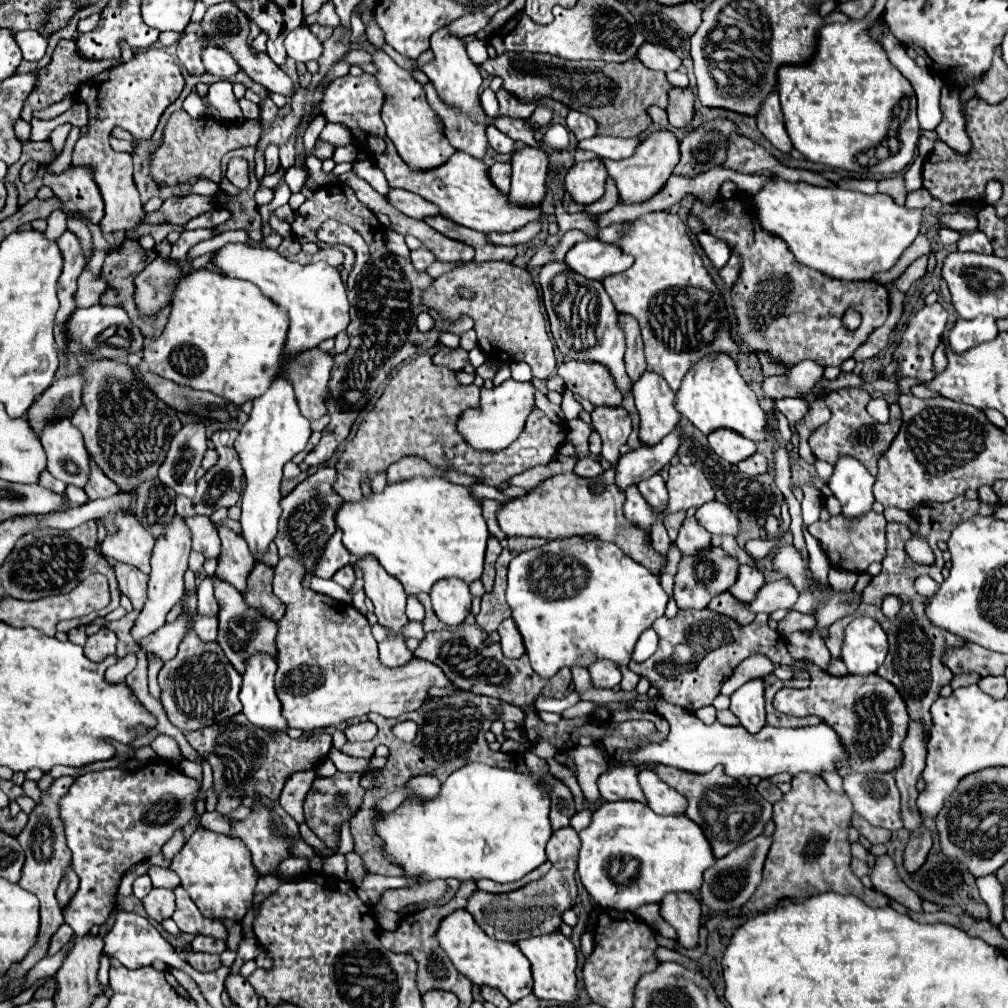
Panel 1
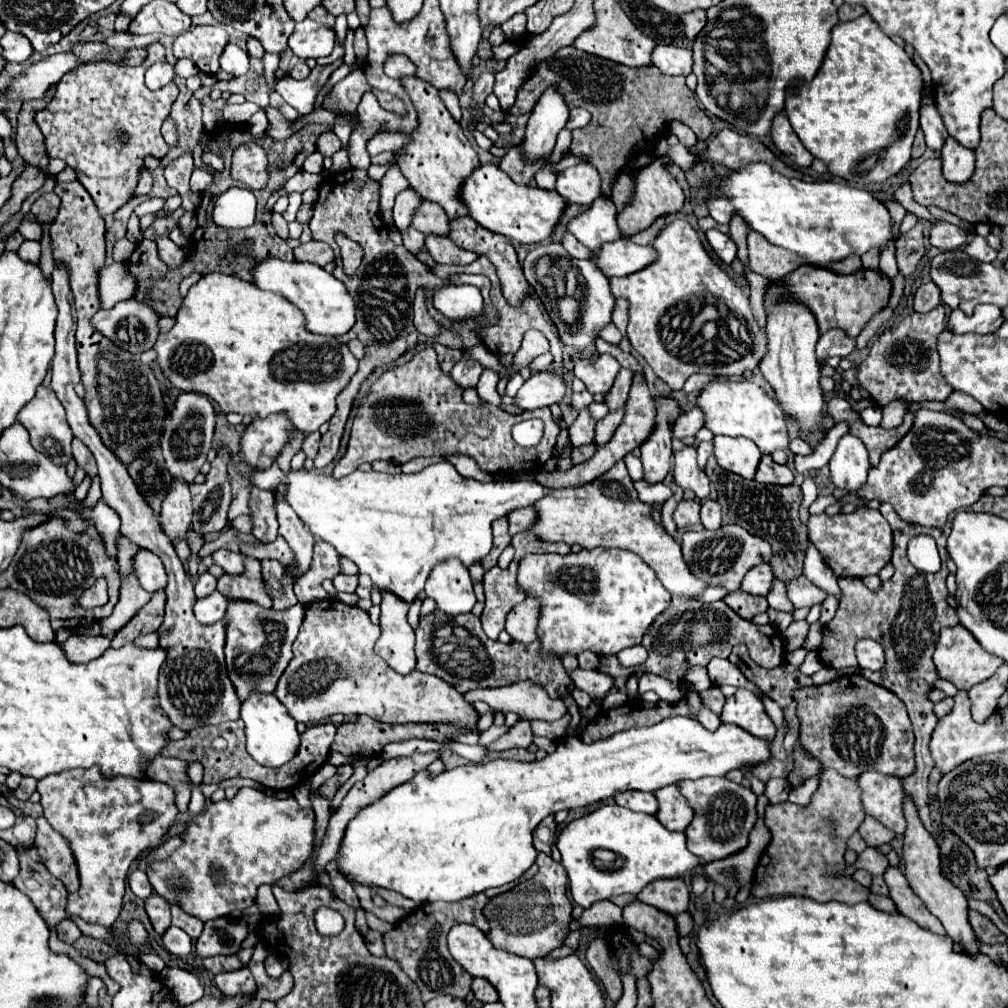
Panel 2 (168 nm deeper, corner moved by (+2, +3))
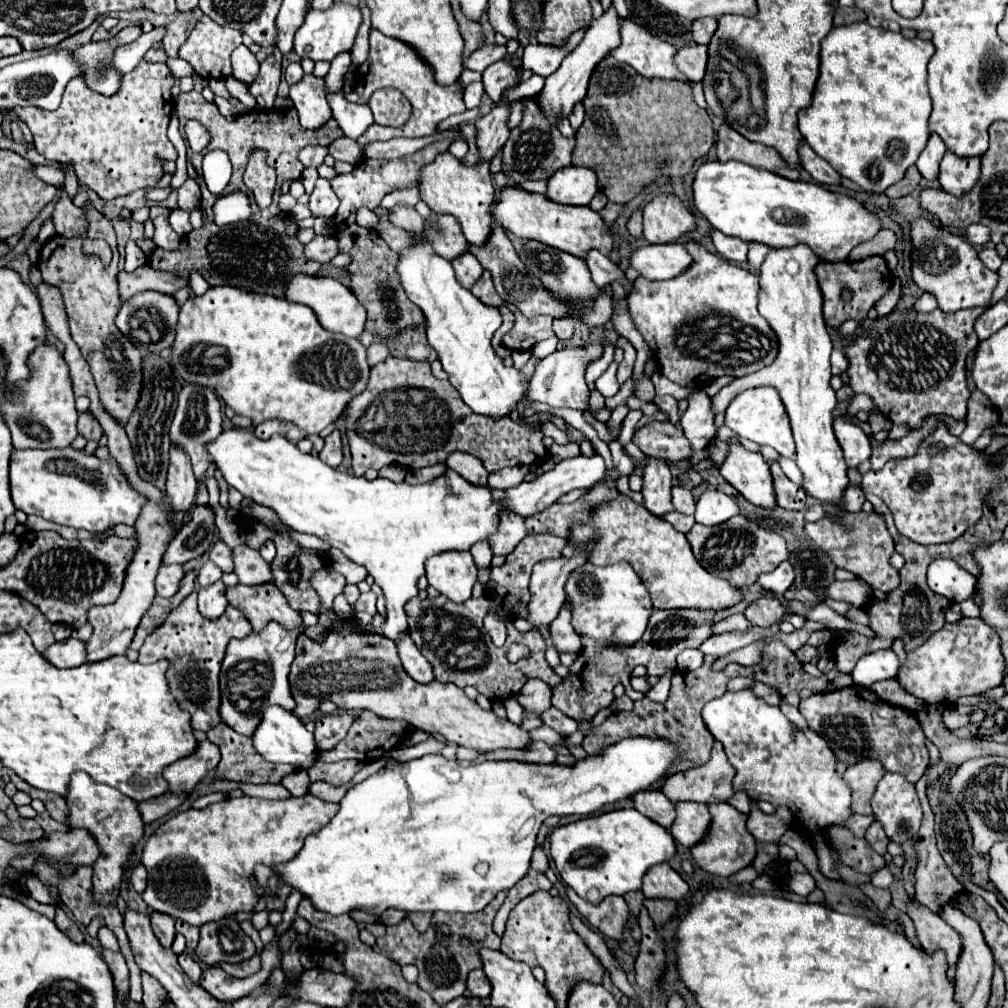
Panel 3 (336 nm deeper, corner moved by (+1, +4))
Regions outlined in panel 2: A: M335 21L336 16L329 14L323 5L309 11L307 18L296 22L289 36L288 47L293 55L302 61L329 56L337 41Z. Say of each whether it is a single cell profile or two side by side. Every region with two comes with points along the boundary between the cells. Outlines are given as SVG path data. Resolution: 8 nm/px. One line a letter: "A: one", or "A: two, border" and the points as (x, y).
A: two, border (307, 17), (318, 23), (333, 27)

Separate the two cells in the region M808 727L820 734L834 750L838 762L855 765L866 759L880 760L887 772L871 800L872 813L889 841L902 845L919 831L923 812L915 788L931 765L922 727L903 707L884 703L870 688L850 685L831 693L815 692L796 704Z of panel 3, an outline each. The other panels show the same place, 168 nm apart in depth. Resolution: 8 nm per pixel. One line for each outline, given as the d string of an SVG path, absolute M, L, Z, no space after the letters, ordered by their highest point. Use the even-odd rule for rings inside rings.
M850 685L850 687L838 688L831 693L815 692L796 705L806 719L808 727L820 734L828 742L828 746L834 750L838 762L844 761L850 766L868 758L880 760L887 772L900 773L913 784L916 784L926 774L931 765L926 745L927 737L917 718L907 714L907 710L904 710L903 707L884 703L883 700L878 699L877 695L873 695L870 688Z
M885 773L881 781L878 782L878 787L871 800L871 808L876 820L882 824L888 840L898 845L902 845L908 839L912 840L921 827L923 812L915 784L910 783L900 773Z

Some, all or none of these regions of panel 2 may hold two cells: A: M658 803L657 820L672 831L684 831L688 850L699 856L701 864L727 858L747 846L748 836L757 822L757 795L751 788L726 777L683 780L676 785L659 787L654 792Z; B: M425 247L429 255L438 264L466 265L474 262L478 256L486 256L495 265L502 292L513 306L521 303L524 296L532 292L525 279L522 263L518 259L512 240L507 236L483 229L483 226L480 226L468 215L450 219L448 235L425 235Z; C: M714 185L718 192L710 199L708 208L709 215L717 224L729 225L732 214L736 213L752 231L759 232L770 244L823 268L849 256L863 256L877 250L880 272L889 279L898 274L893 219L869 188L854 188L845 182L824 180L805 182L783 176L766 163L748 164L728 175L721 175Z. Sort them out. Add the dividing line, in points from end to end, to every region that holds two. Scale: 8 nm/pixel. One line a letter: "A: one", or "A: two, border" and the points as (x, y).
A: two, border (676, 784), (678, 791), (686, 799), (686, 802), (693, 811), (692, 817), (684, 831)
B: two, border (448, 235), (456, 245), (474, 251), (478, 255)
C: one

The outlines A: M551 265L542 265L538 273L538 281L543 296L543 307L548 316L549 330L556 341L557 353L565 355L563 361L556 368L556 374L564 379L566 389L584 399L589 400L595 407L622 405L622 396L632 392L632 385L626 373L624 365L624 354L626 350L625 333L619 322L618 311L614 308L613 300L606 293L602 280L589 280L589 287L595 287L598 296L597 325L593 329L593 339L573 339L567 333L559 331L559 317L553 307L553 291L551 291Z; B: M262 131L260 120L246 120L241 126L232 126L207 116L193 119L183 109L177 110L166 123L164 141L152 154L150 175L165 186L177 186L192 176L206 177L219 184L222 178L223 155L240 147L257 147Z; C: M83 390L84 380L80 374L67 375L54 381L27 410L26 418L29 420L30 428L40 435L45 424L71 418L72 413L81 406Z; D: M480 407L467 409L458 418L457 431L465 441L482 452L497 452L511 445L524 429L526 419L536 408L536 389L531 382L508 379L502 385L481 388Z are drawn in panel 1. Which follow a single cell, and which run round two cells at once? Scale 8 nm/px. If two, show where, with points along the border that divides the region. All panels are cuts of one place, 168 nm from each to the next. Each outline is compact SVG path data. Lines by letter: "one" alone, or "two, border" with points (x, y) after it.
A: two, border (565, 360), (580, 359), (602, 363), (612, 375), (616, 387), (623, 394)
B: one
C: one
D: one

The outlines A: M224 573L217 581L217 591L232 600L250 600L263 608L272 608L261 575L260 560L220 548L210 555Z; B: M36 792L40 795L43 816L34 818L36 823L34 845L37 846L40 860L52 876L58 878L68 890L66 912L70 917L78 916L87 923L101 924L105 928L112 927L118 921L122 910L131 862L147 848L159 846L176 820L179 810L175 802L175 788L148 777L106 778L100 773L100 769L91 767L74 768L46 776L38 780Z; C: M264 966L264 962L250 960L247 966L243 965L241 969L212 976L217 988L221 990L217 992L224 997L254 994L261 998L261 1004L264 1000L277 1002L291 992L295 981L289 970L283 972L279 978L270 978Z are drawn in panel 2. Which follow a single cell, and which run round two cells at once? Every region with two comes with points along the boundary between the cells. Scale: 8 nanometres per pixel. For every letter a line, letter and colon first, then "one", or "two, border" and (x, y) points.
A: two, border (244, 556), (242, 560), (243, 569), (240, 573), (224, 572)
B: two, border (42, 816), (67, 842), (74, 858), (79, 885), (74, 891), (68, 893)
C: two, border (246, 966), (256, 984), (254, 994)

